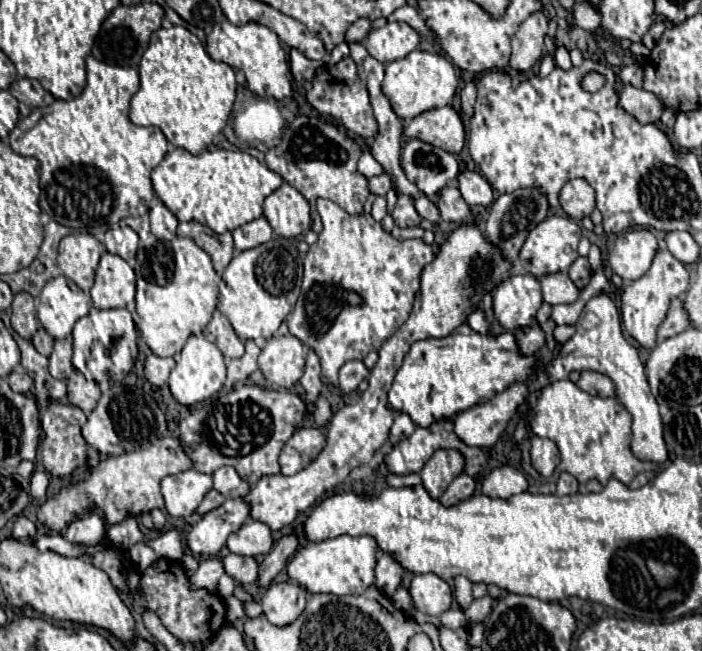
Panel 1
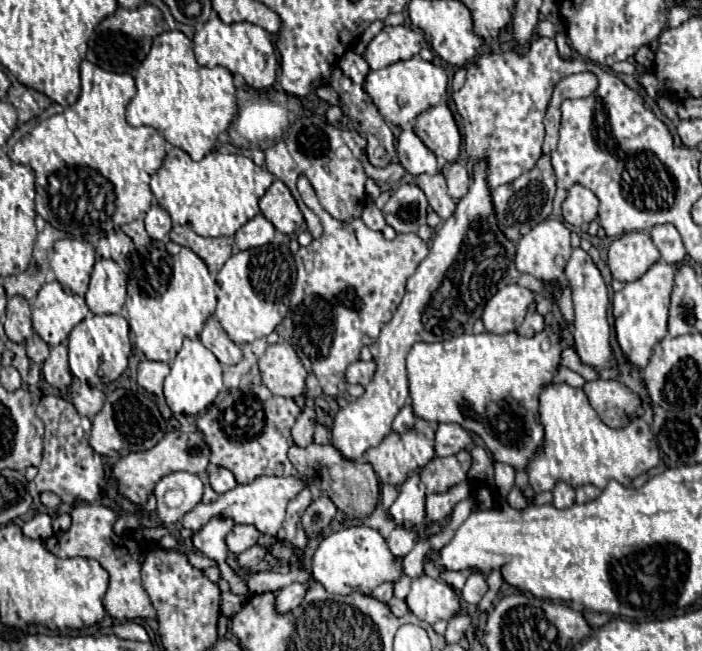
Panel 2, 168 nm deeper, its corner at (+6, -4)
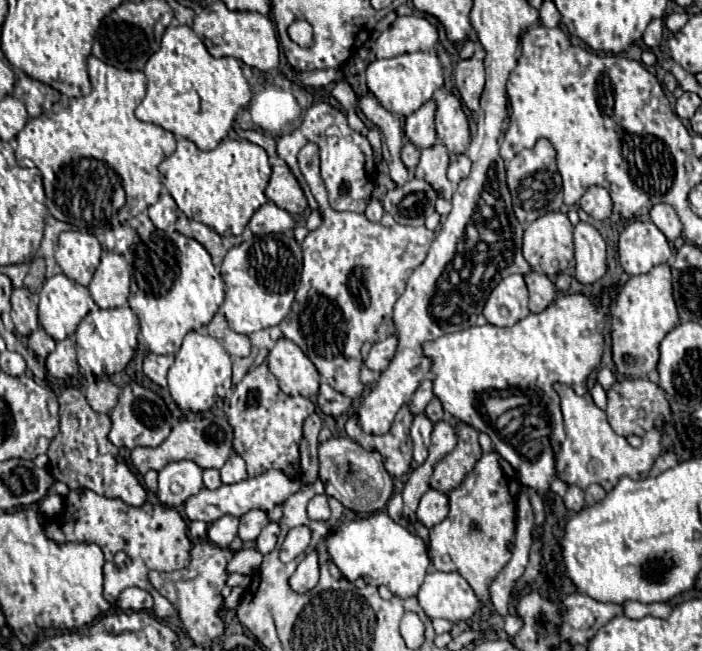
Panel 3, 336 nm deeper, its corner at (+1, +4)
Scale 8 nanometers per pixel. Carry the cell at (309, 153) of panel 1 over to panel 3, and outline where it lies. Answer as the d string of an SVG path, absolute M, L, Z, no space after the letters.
M324 102L314 104L312 108L308 108L300 128L296 128L294 132L284 134L284 136L280 136L276 140L278 156L288 164L288 168L292 170L296 180L300 182L310 208L318 210L318 204L312 198L310 188L304 182L304 178L302 178L302 174L298 170L298 162L296 162L296 156L298 156L300 148L304 144L308 144L308 142L314 142L318 146L318 150L320 150L320 162L322 162L320 164L320 174L322 174L322 180L324 180L326 190L328 190L330 206L334 210L364 212L366 204L370 200L370 194L372 194L372 188L374 188L374 176L376 176L376 166L374 166L374 160L372 160L372 148L370 148L368 140L348 126L346 116L340 112L340 108L334 108L334 106L324 104Z

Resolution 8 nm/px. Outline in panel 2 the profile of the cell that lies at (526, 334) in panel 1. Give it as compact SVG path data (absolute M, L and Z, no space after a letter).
M533 300L533 304L529 306L529 312L527 312L523 324L517 330L523 336L533 336L533 334L537 334L537 332L543 330L543 316L535 310L535 306L537 306L537 300Z

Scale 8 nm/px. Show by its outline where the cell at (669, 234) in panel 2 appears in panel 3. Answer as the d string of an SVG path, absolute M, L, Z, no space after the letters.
M656 204L650 210L650 218L662 230L662 234L668 238L668 242L674 242L676 238L682 236L682 222L680 222L676 210L670 208L668 204Z

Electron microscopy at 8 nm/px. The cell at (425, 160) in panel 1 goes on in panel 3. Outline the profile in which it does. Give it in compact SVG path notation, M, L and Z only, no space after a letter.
M430 100L422 108L418 108L418 112L414 112L406 118L404 134L418 150L426 150L436 144L434 108L436 108L436 104L434 104L434 100Z

